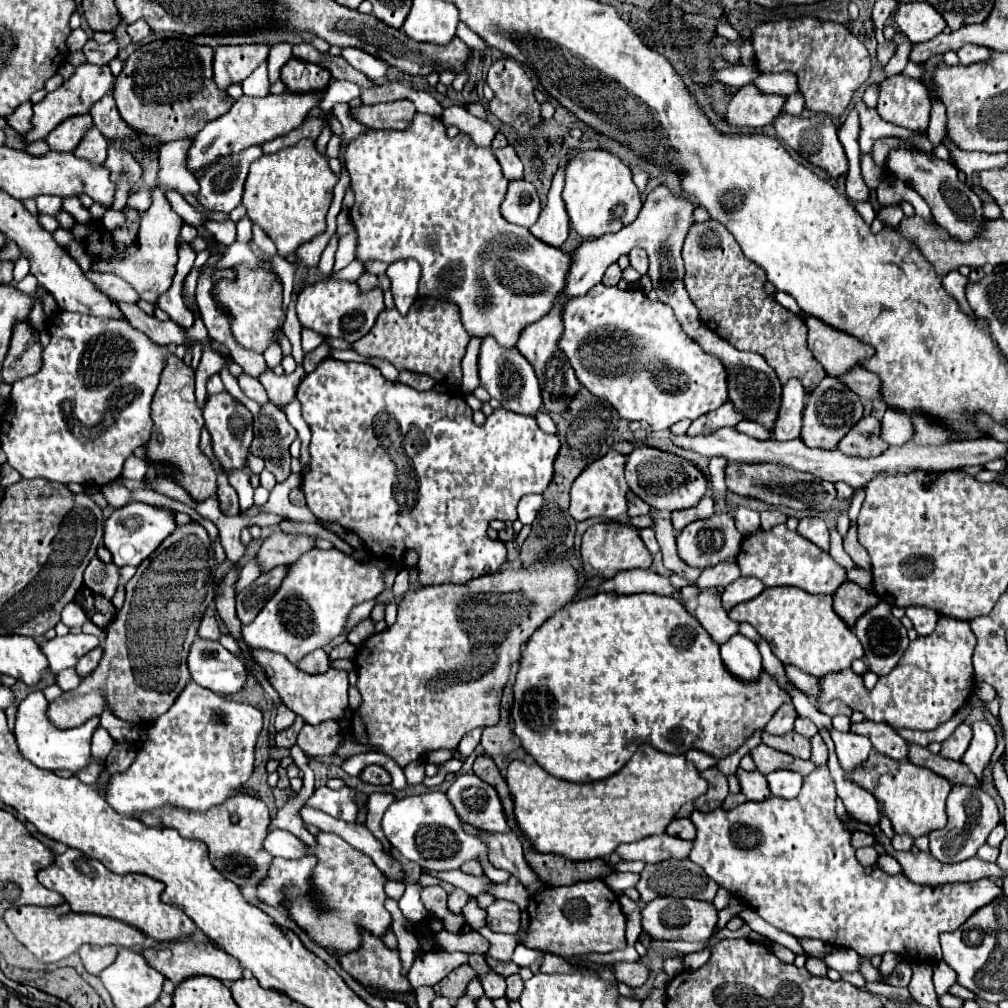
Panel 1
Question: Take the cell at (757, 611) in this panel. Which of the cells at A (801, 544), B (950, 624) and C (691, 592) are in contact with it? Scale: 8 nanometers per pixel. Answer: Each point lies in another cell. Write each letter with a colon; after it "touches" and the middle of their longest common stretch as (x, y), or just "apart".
A: touches (800, 589)
B: touches (833, 672)
C: apart

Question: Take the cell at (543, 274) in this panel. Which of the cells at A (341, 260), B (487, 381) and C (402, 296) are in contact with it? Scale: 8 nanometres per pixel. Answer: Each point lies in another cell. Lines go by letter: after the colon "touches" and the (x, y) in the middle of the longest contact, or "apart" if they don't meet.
A: touches (356, 243)
B: touches (498, 344)
C: touches (418, 263)

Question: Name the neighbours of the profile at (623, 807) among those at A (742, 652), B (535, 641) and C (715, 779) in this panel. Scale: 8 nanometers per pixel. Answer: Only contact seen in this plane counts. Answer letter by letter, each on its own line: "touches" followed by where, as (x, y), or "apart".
A: apart
B: touches (609, 775)
C: touches (706, 788)

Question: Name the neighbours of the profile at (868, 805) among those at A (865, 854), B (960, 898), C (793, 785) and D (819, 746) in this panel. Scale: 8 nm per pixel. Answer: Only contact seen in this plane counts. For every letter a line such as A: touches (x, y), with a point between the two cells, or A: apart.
A: apart
B: touches (832, 779)
C: apart
D: touches (825, 745)

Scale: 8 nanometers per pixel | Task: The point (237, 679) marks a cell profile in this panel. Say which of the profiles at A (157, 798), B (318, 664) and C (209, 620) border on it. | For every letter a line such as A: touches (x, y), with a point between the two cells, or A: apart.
A: touches (209, 689)
B: apart
C: touches (207, 639)

